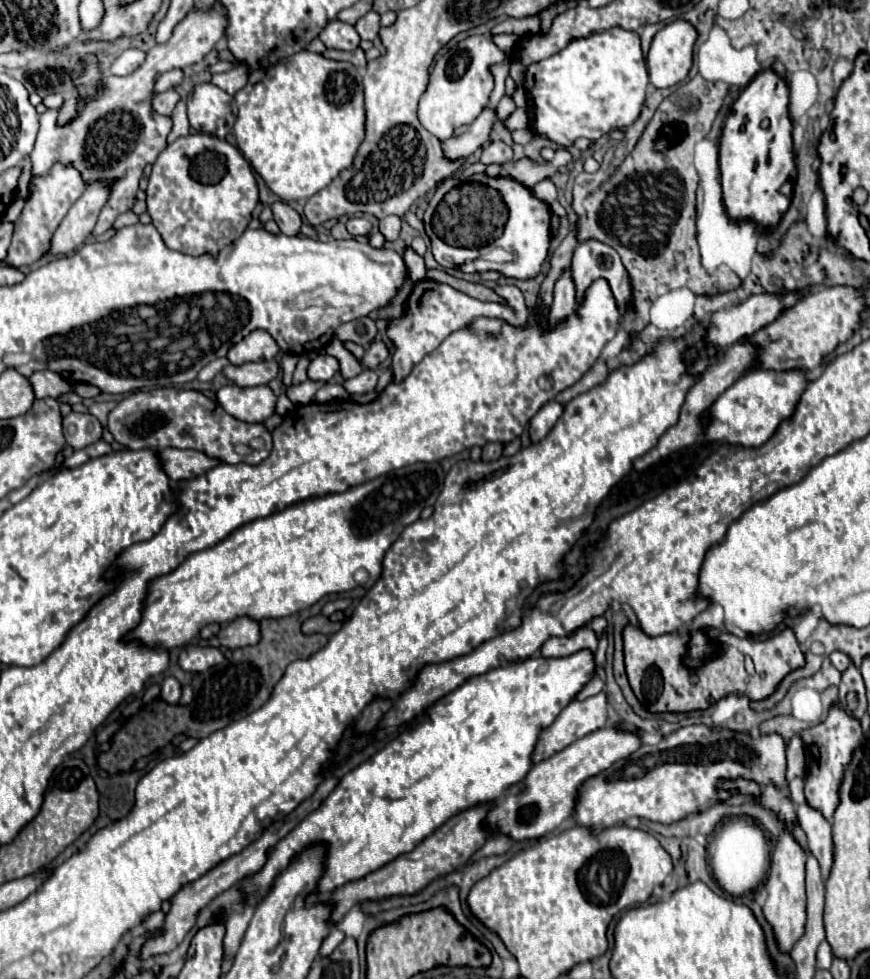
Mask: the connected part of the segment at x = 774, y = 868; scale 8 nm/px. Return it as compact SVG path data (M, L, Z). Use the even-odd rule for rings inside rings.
M784 827L780 831L776 849L772 853L772 865L770 865L770 877L766 879L766 891L768 899L762 907L764 917L772 925L776 933L776 941L782 951L790 951L792 945L804 935L804 921L806 921L806 851L800 847L800 843L792 837L790 829Z

